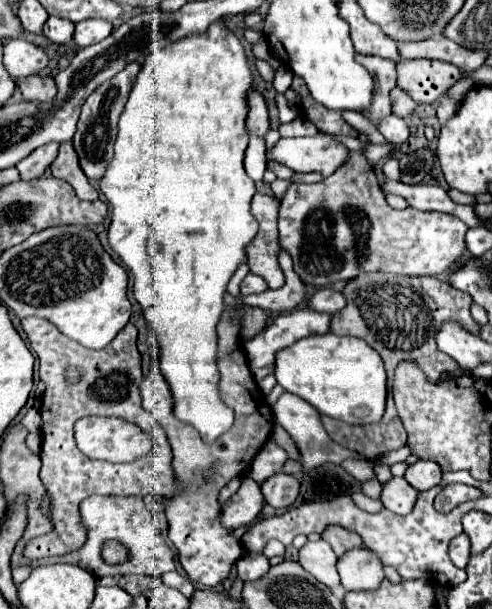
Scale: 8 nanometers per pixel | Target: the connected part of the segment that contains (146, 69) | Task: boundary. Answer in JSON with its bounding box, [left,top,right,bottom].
[99,22,257,444]

